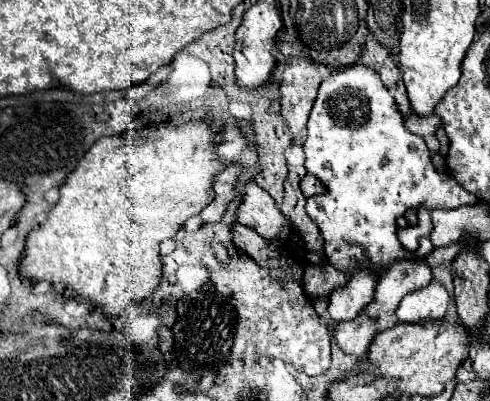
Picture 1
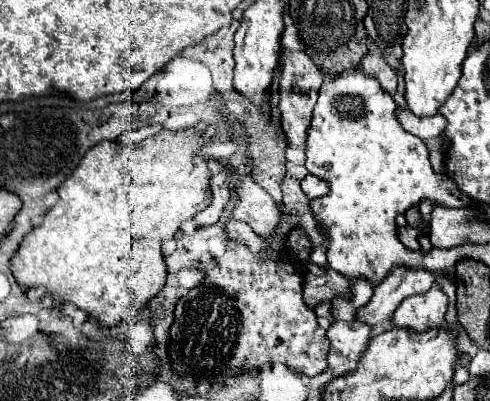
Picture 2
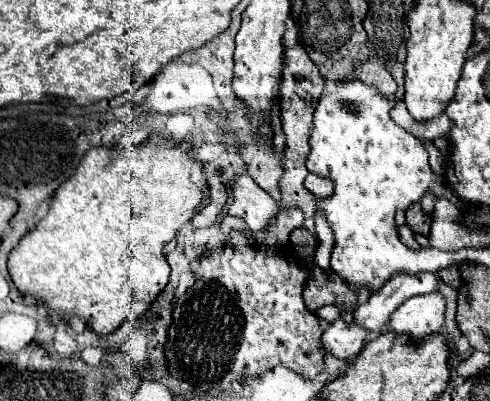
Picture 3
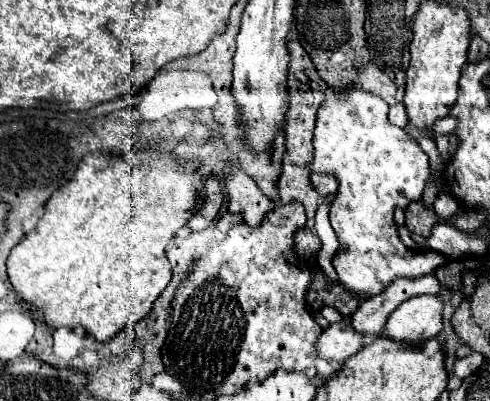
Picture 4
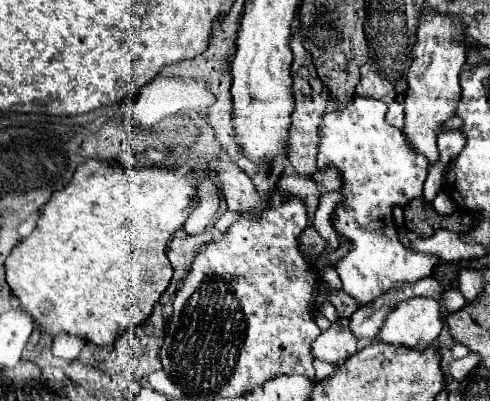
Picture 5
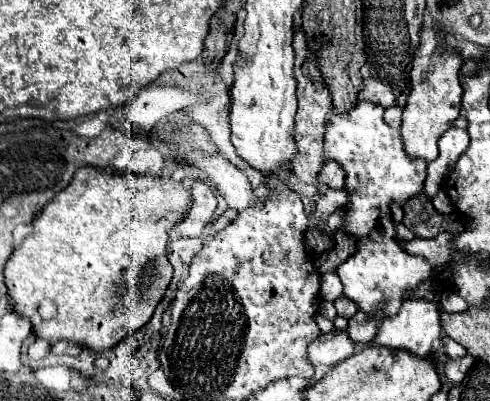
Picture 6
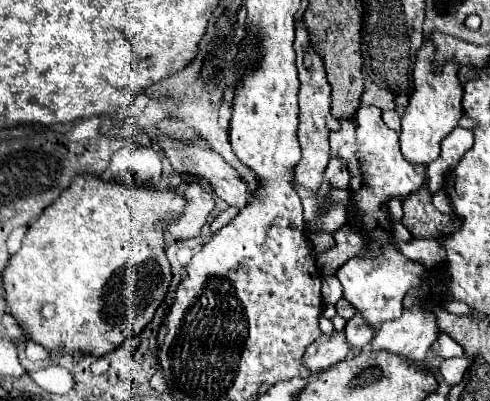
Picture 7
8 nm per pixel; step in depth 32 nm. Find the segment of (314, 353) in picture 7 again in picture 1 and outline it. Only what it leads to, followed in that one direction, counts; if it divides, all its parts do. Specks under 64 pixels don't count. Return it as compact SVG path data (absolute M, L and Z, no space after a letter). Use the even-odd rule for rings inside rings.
M356 316L356 320L334 324L334 330L330 332L334 344L348 356L354 356L362 360L362 356L368 352L368 346L376 334L376 322L368 316Z

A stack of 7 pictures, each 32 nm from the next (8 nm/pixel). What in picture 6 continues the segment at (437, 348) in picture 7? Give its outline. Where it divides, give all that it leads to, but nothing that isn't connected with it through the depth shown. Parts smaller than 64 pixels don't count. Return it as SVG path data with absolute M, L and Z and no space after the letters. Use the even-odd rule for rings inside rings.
M442 338L444 344L444 354L448 358L462 358L466 354L466 348L462 348L458 342L454 342L452 338Z

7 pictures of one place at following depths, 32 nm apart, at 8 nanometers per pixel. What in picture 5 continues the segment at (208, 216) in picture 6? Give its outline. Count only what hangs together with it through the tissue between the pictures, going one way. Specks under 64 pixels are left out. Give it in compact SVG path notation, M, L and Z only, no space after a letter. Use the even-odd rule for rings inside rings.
M200 178L198 180L198 186L196 186L194 208L192 208L188 220L184 222L184 226L180 230L184 234L188 234L188 236L202 234L204 228L212 224L216 210L218 210L218 190L212 184L212 180Z

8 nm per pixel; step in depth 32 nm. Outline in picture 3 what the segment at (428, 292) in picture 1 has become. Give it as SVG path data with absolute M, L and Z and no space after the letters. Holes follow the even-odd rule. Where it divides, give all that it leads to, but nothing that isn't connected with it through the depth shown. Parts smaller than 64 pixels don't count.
M440 292L414 296L400 304L388 322L388 332L396 336L408 336L410 340L422 340L440 332L444 324L444 298Z

